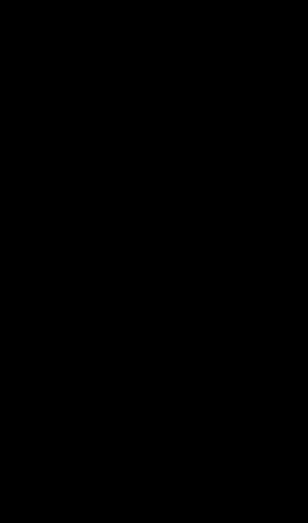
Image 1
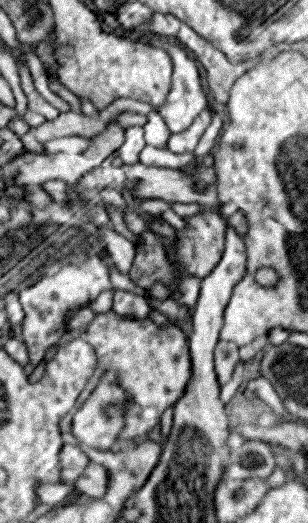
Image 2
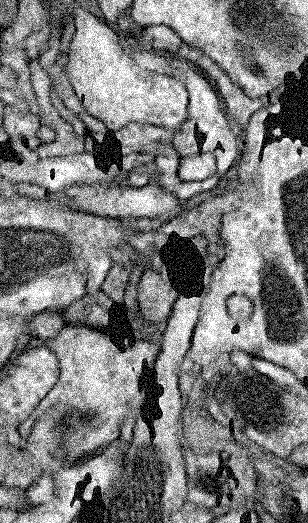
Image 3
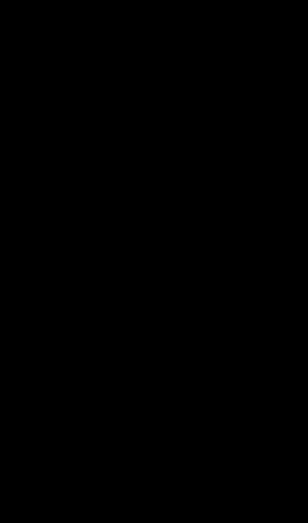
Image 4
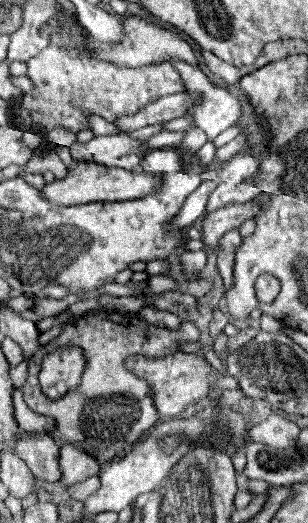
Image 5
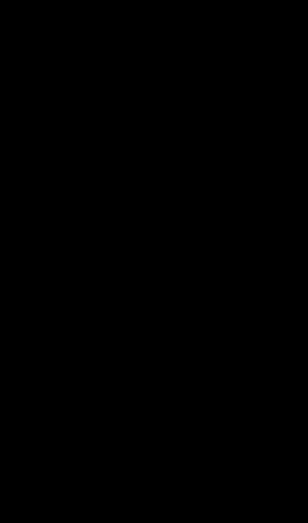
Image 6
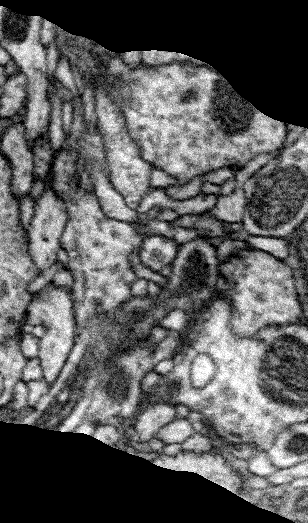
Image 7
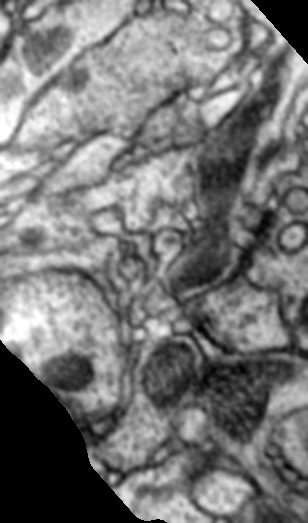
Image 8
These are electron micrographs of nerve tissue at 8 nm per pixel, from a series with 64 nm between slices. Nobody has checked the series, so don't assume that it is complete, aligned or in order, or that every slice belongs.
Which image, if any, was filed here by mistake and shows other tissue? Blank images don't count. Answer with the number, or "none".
none

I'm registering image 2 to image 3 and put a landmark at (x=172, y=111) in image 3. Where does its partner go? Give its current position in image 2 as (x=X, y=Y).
(x=157, y=84)

